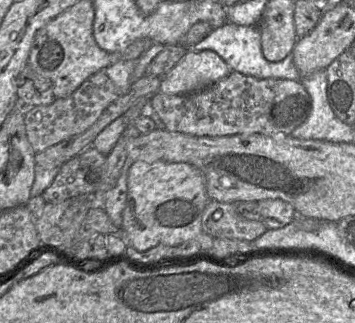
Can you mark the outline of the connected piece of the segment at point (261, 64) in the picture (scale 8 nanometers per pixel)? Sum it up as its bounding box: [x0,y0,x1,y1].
[191,22,301,81]

